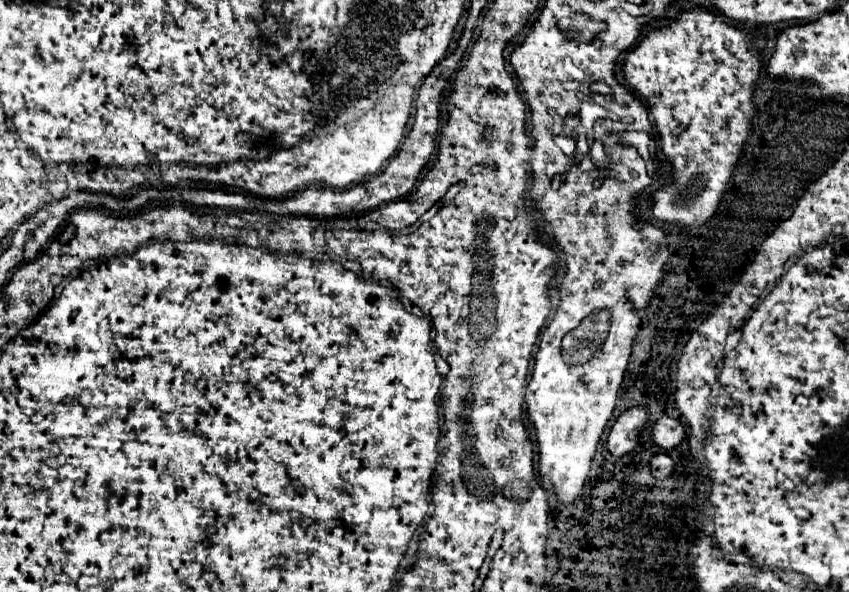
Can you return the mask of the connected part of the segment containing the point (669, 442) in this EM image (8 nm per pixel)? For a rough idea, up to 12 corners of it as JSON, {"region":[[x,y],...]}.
{"region":[[663,416],[653,426],[653,440],[665,450],[685,440],[679,420]]}

